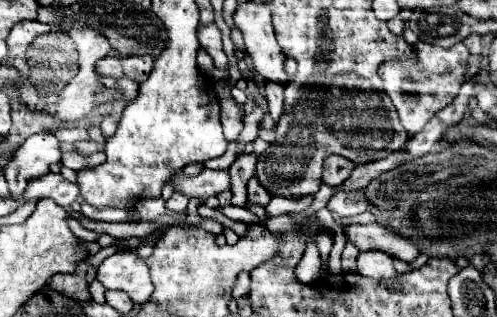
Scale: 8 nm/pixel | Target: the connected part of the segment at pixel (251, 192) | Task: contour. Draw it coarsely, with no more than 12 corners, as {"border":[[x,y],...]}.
{"border":[[248,182],[248,206],[266,206],[272,196],[258,184]]}

